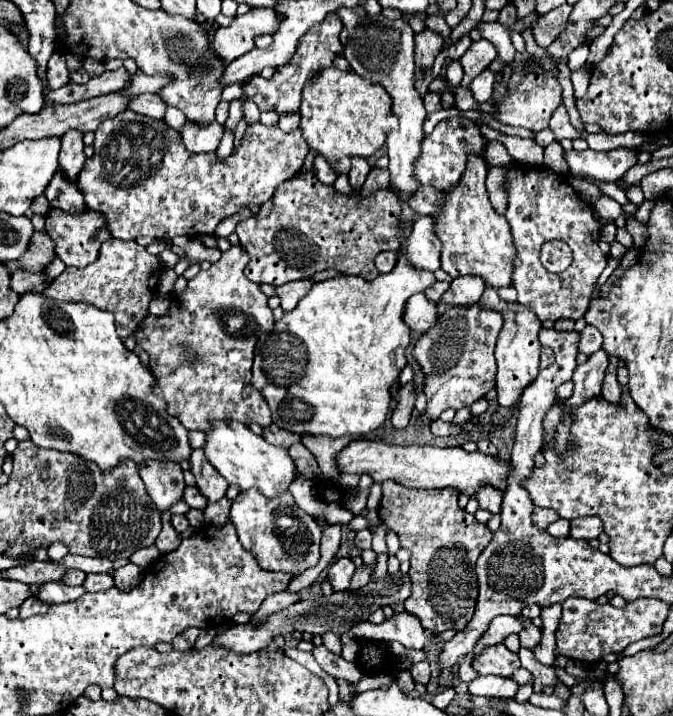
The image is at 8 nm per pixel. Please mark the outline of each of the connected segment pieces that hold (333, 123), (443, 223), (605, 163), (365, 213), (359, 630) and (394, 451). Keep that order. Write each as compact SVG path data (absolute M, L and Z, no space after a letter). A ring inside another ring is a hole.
M336 67L320 69L306 81L300 113L300 129L304 139L310 149L316 149L328 159L336 173L348 173L350 157L354 155L374 155L384 145L388 131L398 125L396 115L390 109L390 95L386 95L380 85L370 83L354 71L342 71Z
M484 151L480 155L470 155L466 163L466 171L462 173L460 181L448 193L442 193L442 207L432 215L436 229L434 233L442 241L442 269L454 279L460 275L478 275L486 281L486 285L500 289L510 287L510 269L514 261L514 245L510 227L504 215L498 215L486 191L486 161Z
M592 149L586 151L564 151L566 163L574 173L590 175L598 181L616 181L620 179L632 165L638 163L638 149L612 149L606 153L598 153Z
M310 150L302 167L306 173L298 173L276 187L272 201L258 213L260 219L250 217L236 225L240 245L250 255L246 277L258 285L284 285L310 279L324 269L336 269L338 273L350 273L372 281L378 275L374 257L382 251L398 251L402 247L402 205L398 197L394 197L390 189L376 191L368 197L360 191L344 195L318 181L314 169L310 169L316 156L317 153Z
M396 613L392 619L386 619L382 625L372 625L368 621L356 623L352 633L358 639L378 639L378 641L400 641L406 649L422 649L426 643L424 629L420 627L414 615Z
M352 441L342 453L338 455L338 469L340 473L356 473L356 475L370 475L376 483L384 481L396 481L404 487L416 487L416 489L444 489L454 487L460 493L474 497L480 487L490 485L494 489L506 491L508 487L508 475L510 475L510 461L504 461L500 457L484 455L480 451L466 453L462 447L400 447L390 445L384 441Z

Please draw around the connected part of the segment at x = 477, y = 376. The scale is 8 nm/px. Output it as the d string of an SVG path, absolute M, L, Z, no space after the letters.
M484 305L438 307L436 327L426 331L414 343L414 359L424 371L422 391L428 401L428 417L438 419L448 407L462 409L486 397L496 385L496 359L494 347L502 329L502 315Z

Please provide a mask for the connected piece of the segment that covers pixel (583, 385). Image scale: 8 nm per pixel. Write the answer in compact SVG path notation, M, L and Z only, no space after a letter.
M602 349L592 353L584 365L578 365L574 369L574 377L572 377L574 395L568 401L564 401L564 405L568 409L576 409L582 403L586 403L588 399L598 397L606 367L608 367L608 357Z

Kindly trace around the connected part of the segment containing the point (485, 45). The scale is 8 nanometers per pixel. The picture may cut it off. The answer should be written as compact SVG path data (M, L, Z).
M488 39L474 41L470 45L470 49L460 59L460 63L464 67L464 77L462 77L462 83L460 85L464 89L470 89L472 79L476 75L480 75L490 65L490 61L494 61L494 57L496 57L496 47Z

